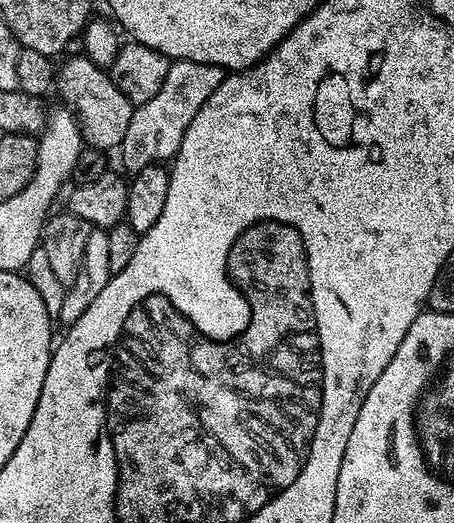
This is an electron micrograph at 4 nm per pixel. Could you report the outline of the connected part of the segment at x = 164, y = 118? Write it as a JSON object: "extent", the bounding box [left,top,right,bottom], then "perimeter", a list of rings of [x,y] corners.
{"extent":[121,61,227,175],"perimeter":[[[170,61],[163,88],[159,88],[159,92],[155,92],[151,100],[140,103],[134,109],[131,124],[127,124],[127,136],[123,136],[121,141],[121,162],[129,169],[130,175],[138,174],[148,166],[156,166],[176,158],[183,136],[187,128],[191,128],[191,120],[195,120],[199,108],[207,104],[207,96],[211,96],[211,92],[215,92],[215,88],[223,84],[226,76],[227,71],[215,64]]]}

